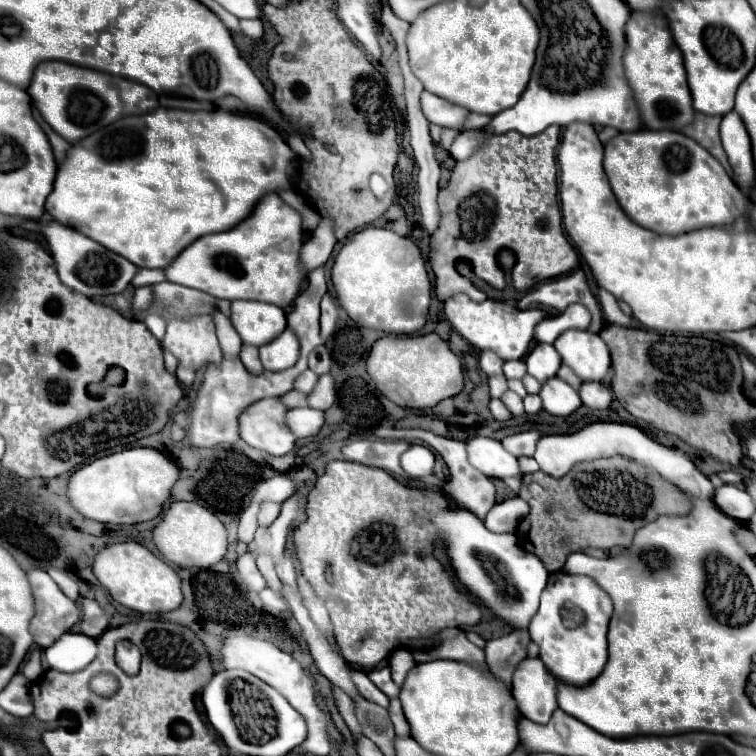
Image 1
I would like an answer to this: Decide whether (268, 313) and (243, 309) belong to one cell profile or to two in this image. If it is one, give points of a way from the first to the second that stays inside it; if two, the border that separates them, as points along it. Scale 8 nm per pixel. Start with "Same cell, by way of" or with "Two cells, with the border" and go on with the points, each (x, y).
Same cell, by way of (251, 308)

